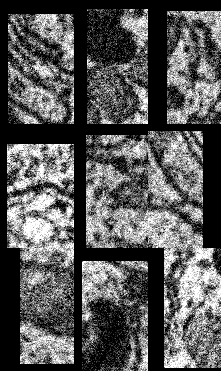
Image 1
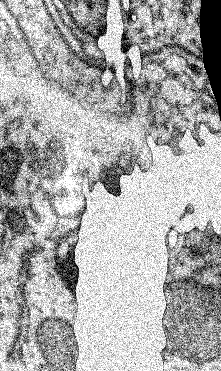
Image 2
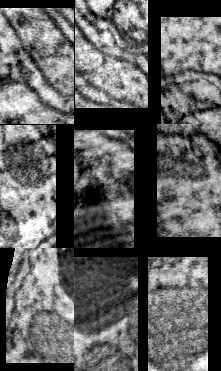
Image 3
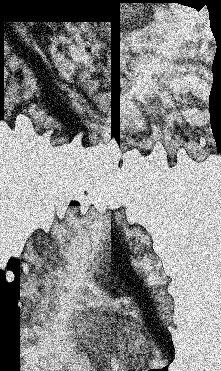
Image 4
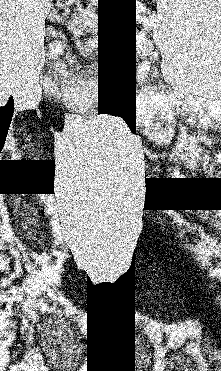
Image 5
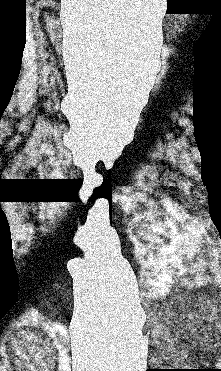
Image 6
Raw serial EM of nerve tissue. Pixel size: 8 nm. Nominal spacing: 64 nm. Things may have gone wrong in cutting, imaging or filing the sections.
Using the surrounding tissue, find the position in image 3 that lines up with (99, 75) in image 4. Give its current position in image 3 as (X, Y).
(125, 6)

